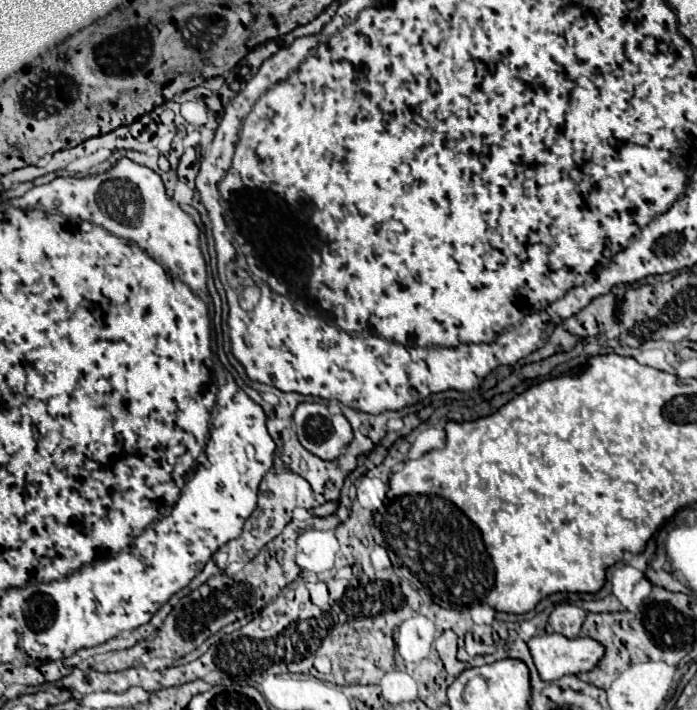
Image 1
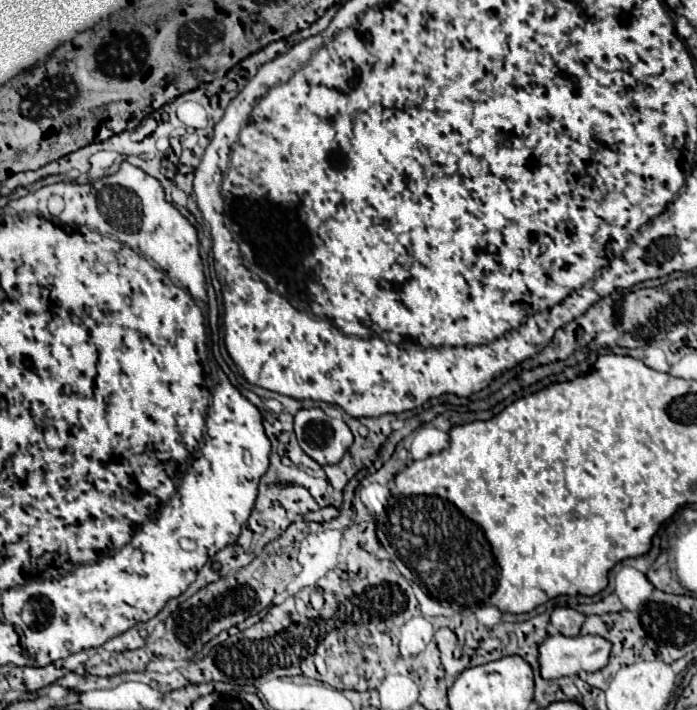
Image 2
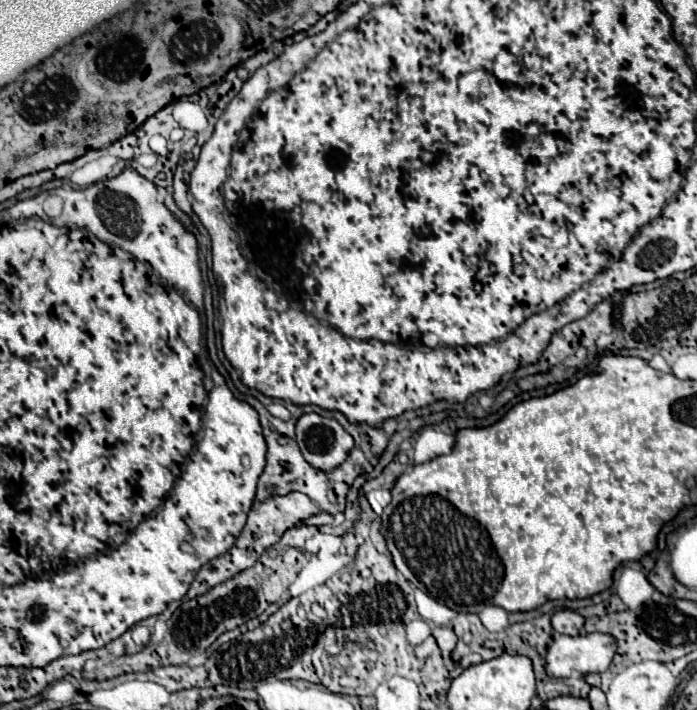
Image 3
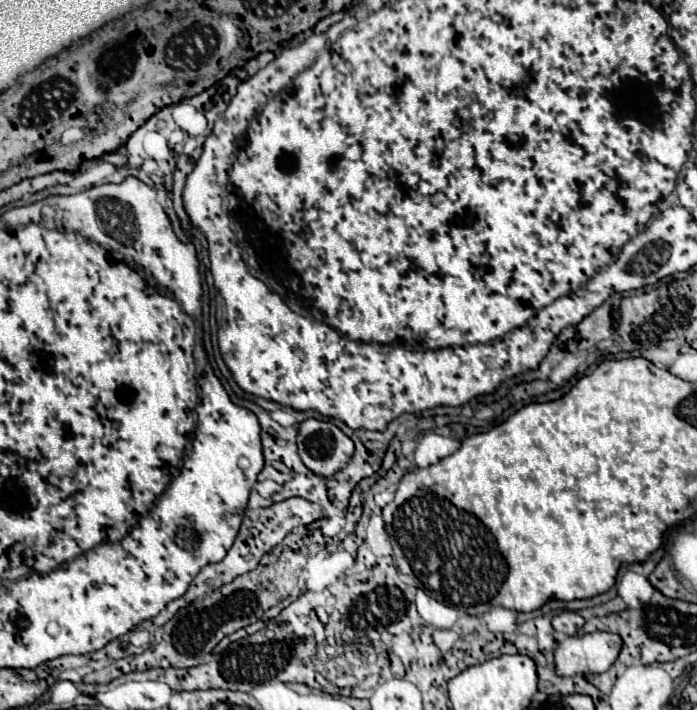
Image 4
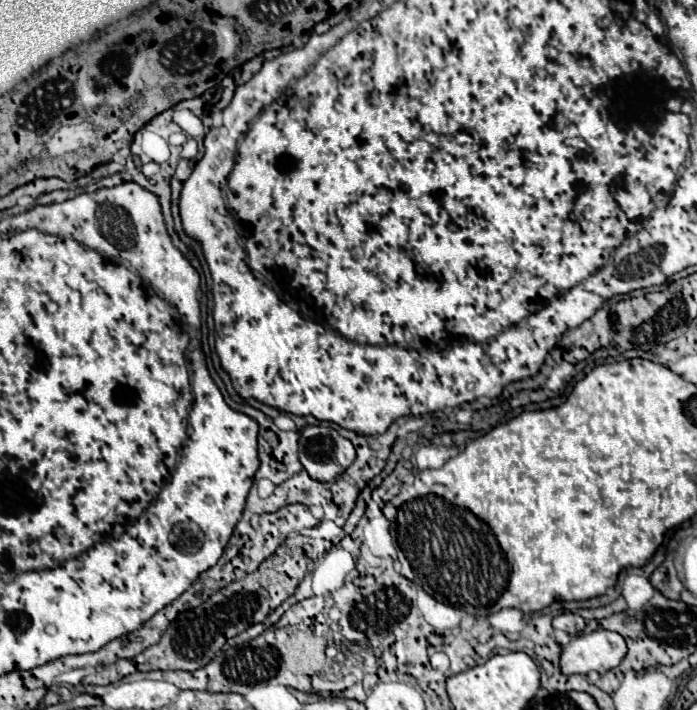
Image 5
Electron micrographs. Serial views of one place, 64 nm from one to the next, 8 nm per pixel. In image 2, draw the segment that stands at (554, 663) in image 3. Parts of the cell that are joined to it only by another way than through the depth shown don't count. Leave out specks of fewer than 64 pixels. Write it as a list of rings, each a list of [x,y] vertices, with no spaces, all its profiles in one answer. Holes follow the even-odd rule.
[[[546,636],[538,644],[540,674],[546,680],[574,676],[578,672],[596,672],[608,664],[610,644],[600,636]]]

